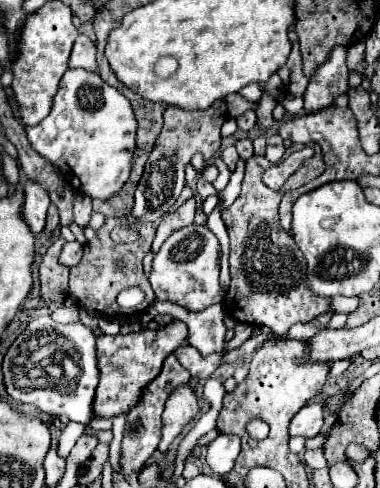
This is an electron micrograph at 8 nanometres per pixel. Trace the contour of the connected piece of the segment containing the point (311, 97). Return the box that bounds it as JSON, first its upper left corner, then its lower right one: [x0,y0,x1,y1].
[305,47,347,111]

